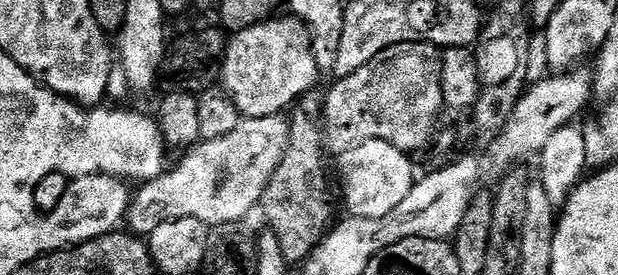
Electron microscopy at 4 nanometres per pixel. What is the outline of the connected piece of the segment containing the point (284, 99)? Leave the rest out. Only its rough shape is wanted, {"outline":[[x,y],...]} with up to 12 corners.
{"outline":[[273,17],[227,39],[222,89],[274,118],[316,82],[312,35]]}

